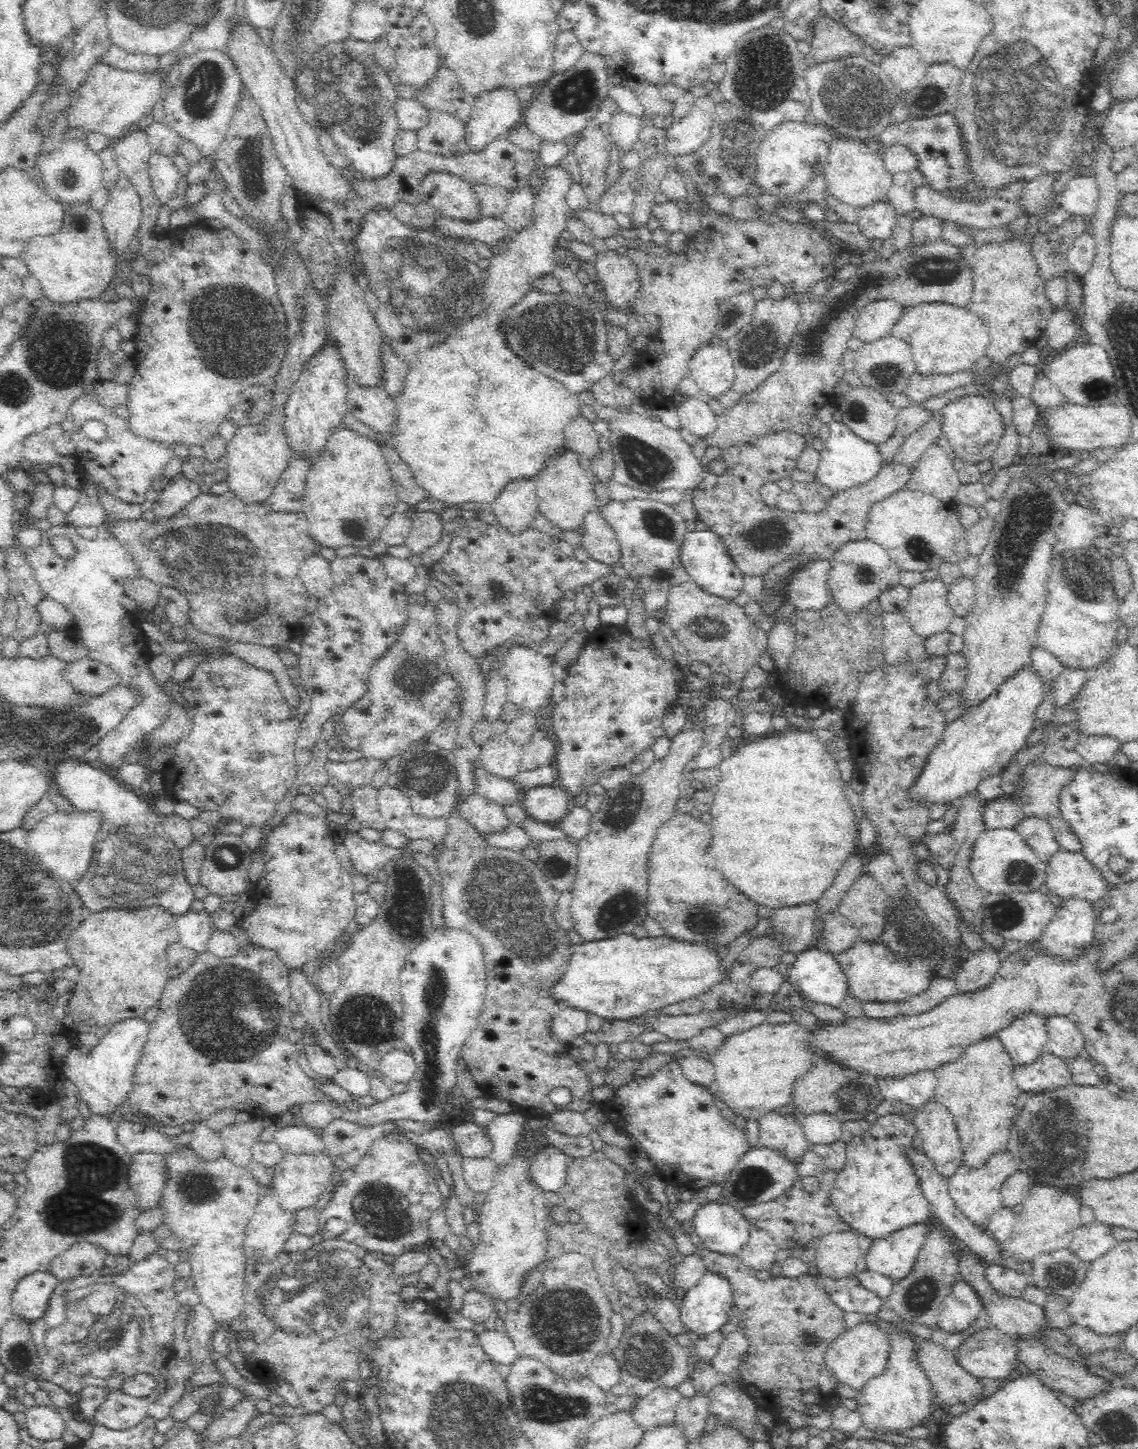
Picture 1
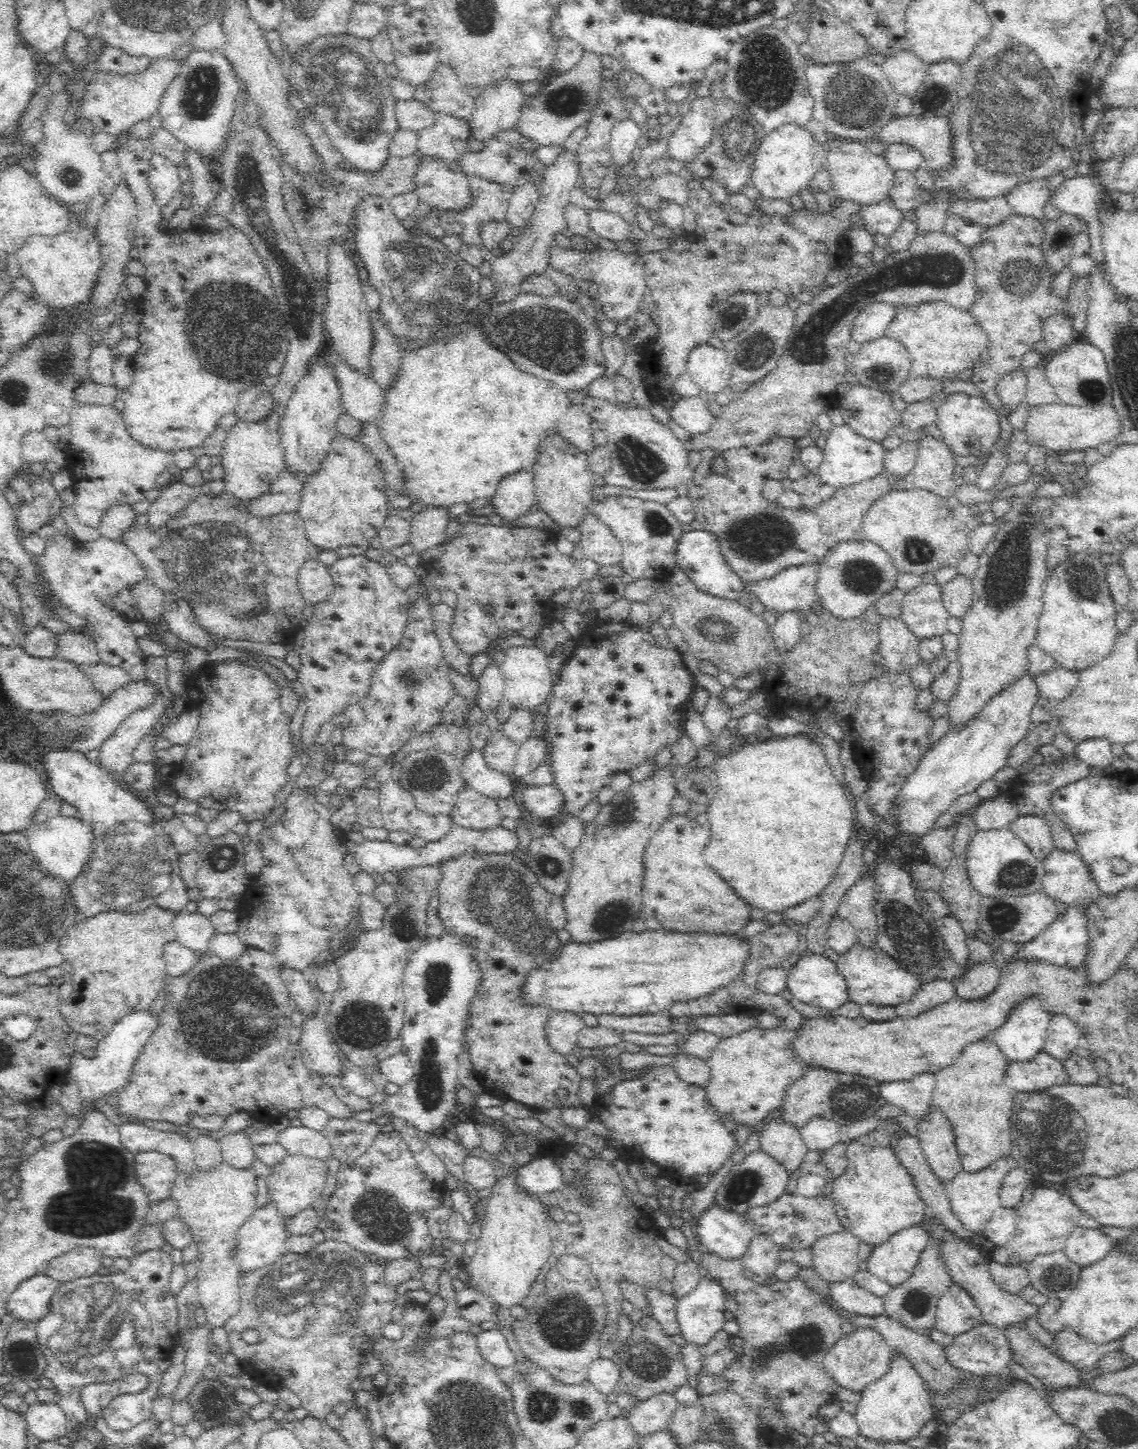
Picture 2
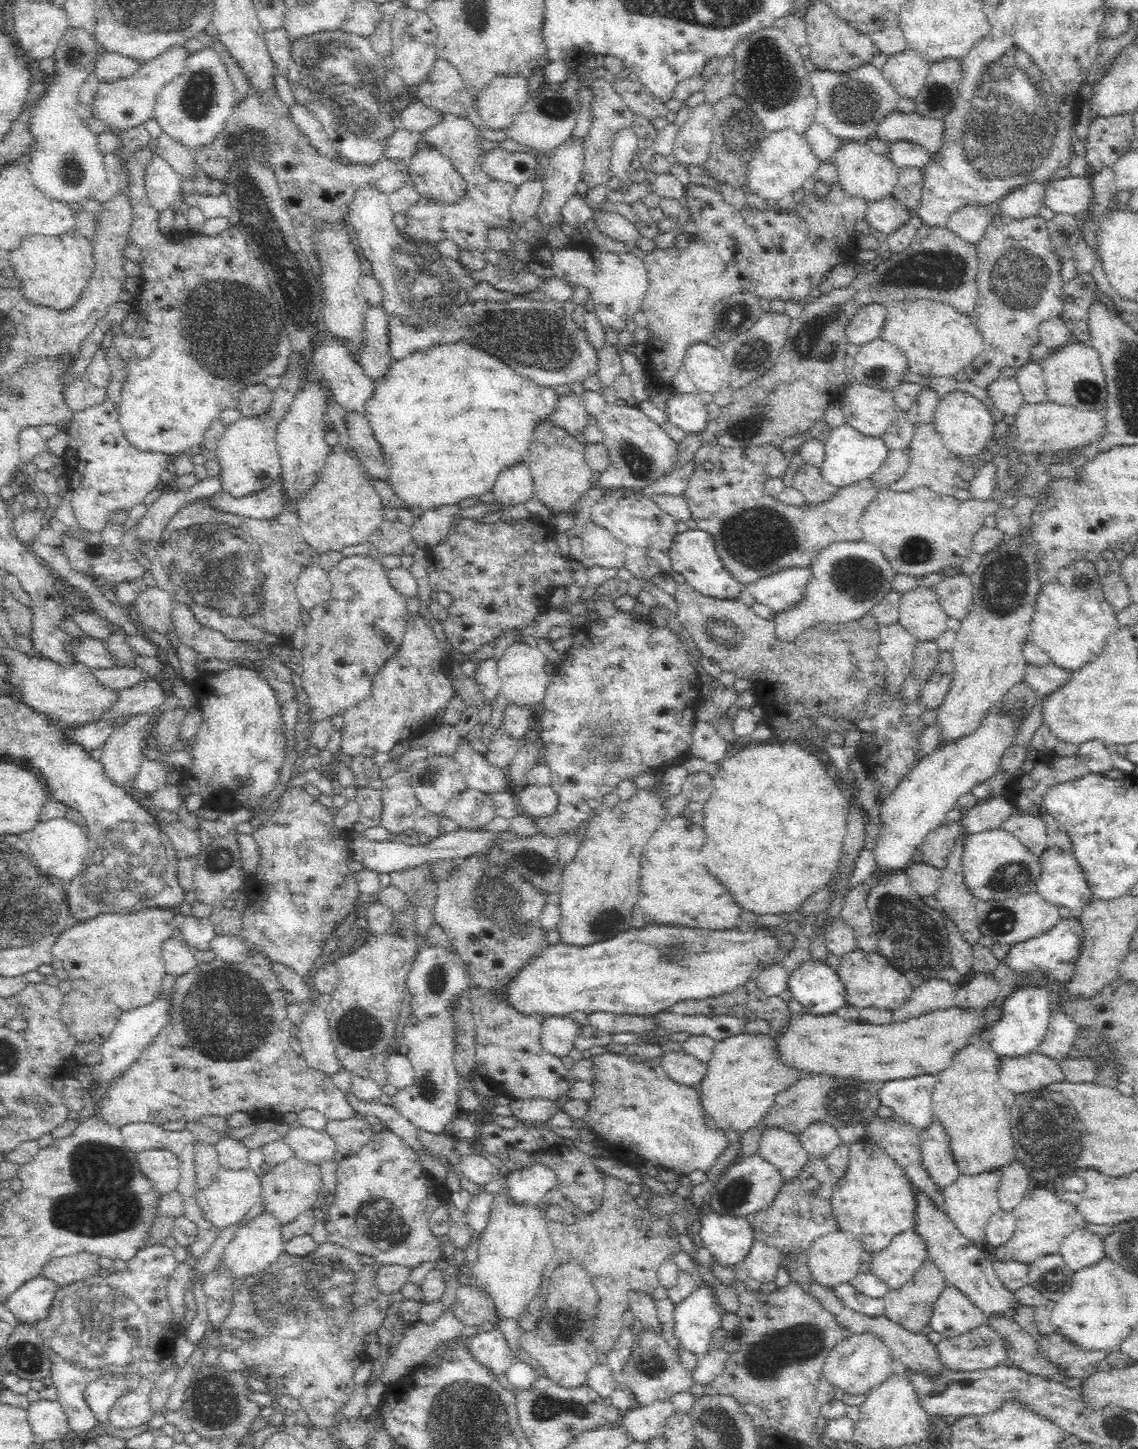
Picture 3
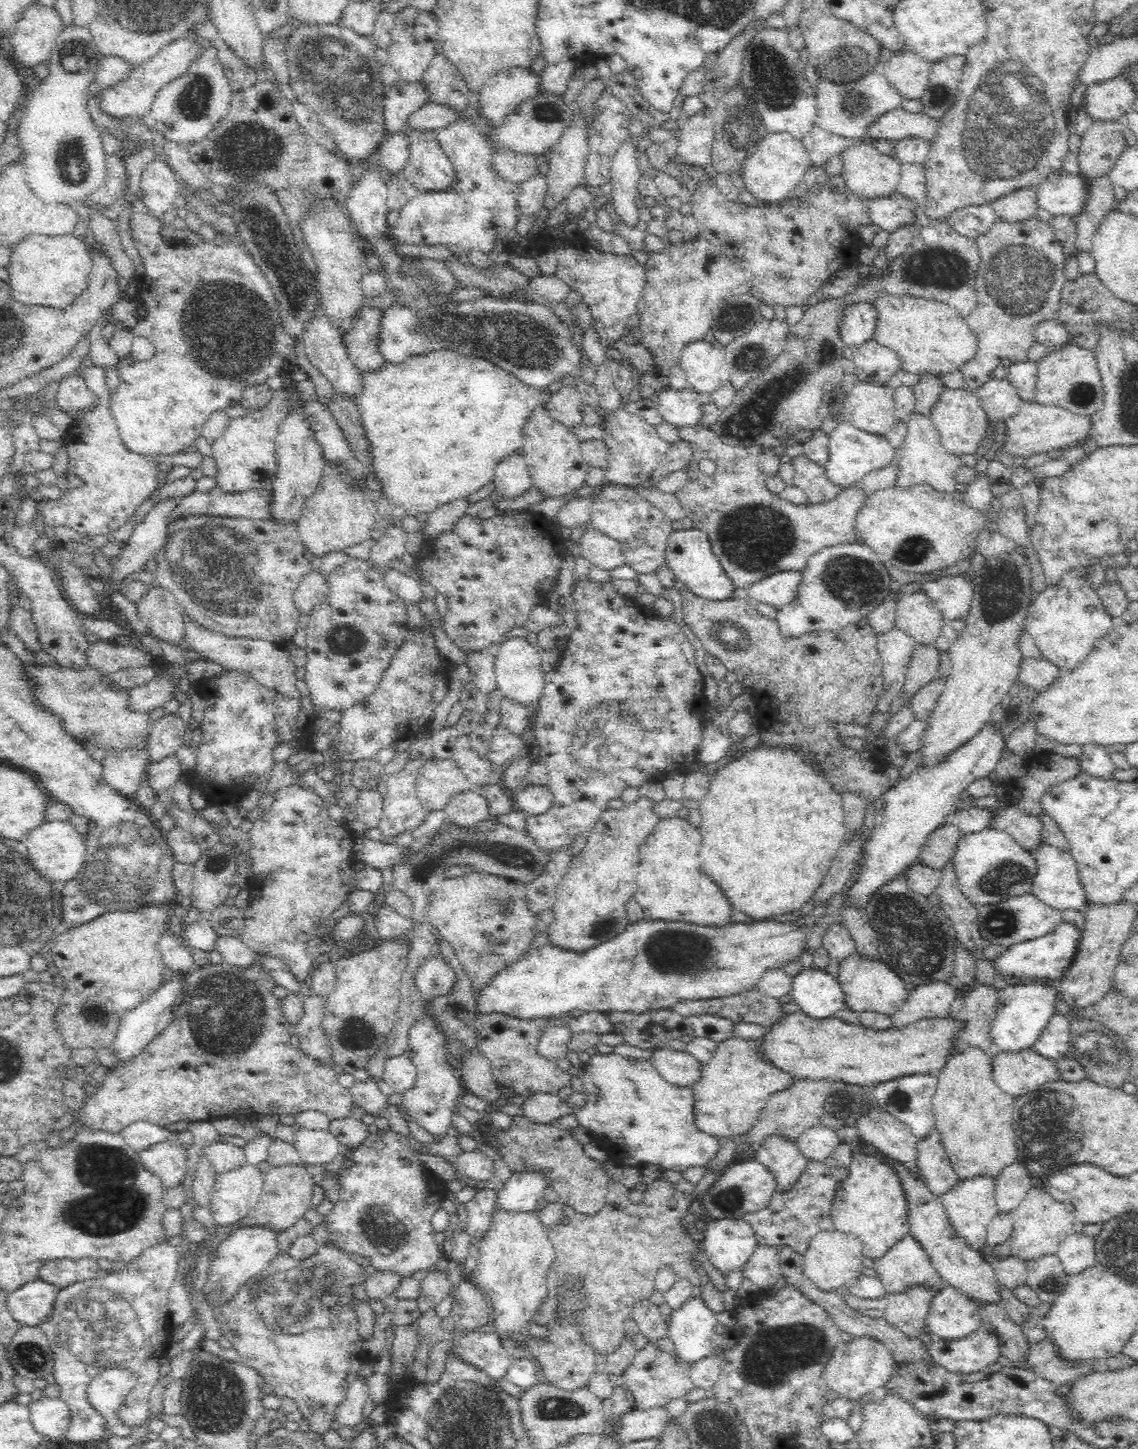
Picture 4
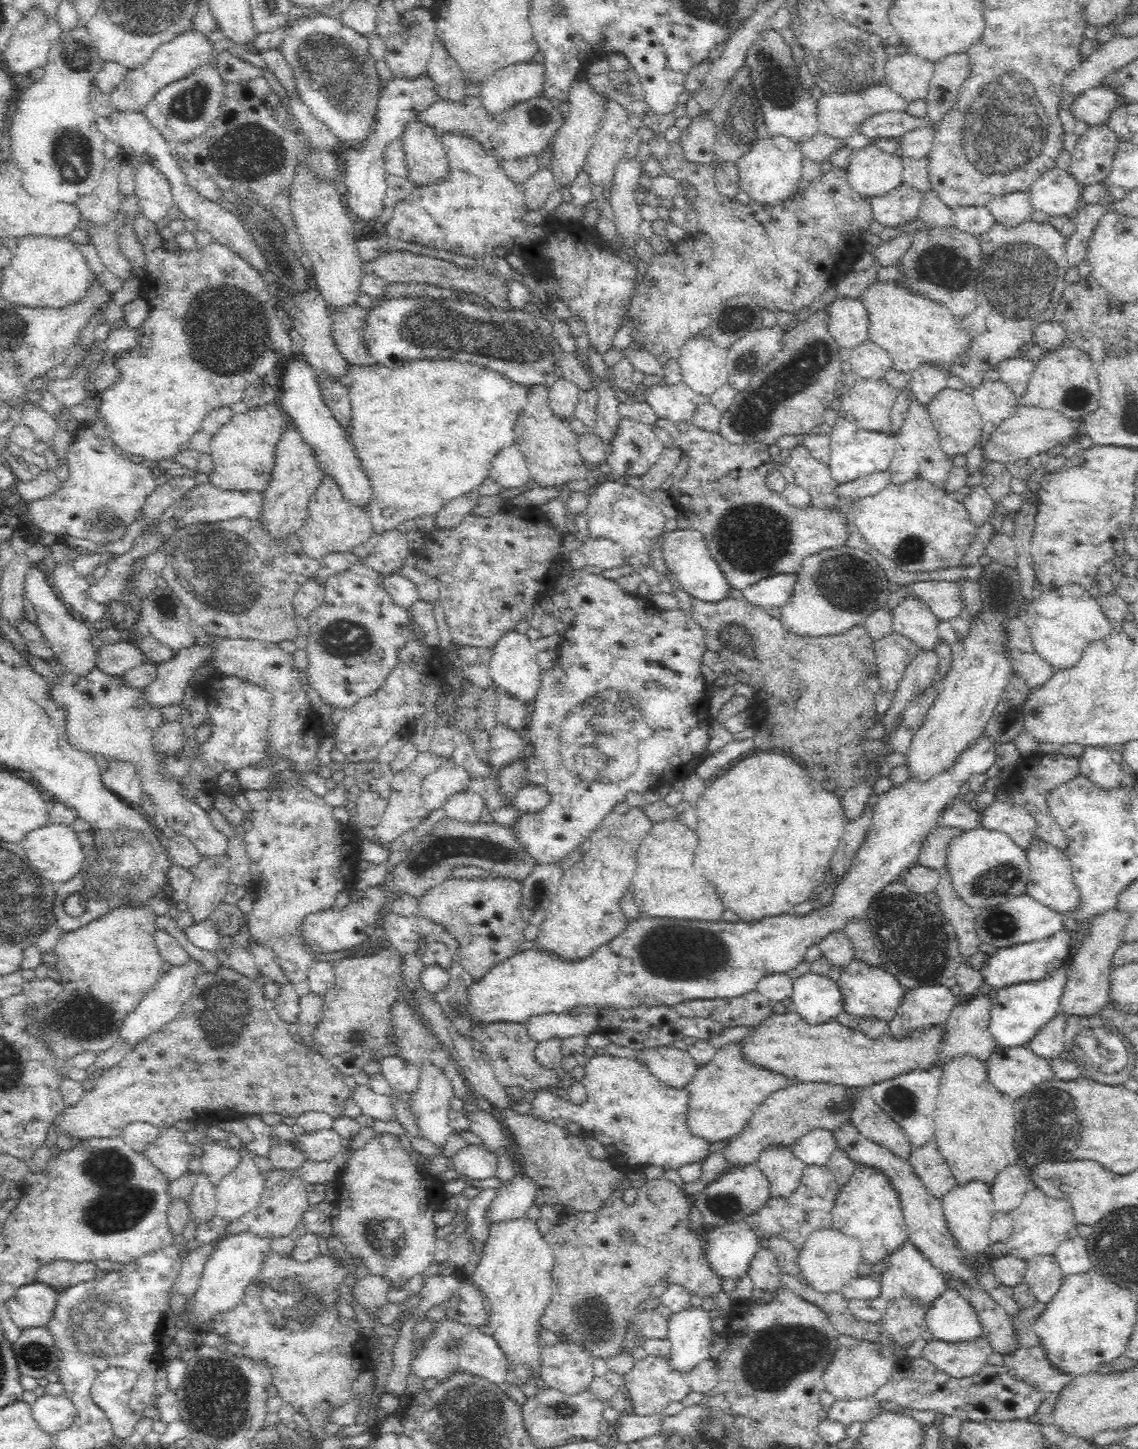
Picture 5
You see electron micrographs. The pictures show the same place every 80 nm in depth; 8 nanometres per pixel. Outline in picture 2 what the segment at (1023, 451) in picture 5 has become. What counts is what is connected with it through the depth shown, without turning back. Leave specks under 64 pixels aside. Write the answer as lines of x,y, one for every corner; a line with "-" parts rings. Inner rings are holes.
1062,402
1030,406
1030,418
1026,420
1028,438
1038,446
1049,450
1086,451
1113,442
1122,432
1118,410
1110,405
1097,407
1074,406

